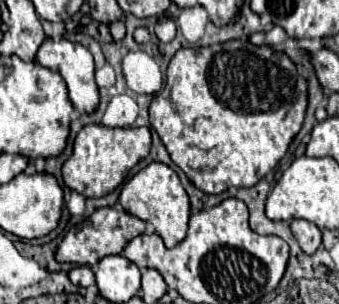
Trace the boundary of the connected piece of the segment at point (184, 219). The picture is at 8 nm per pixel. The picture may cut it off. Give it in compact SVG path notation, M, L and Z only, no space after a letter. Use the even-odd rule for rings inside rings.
M152 162L144 170L140 170L136 176L132 176L122 186L120 204L132 216L138 216L150 222L156 228L156 234L164 240L168 248L174 248L176 244L180 244L186 238L188 218L190 218L190 200L188 200L188 194L178 174L170 166L162 162Z

